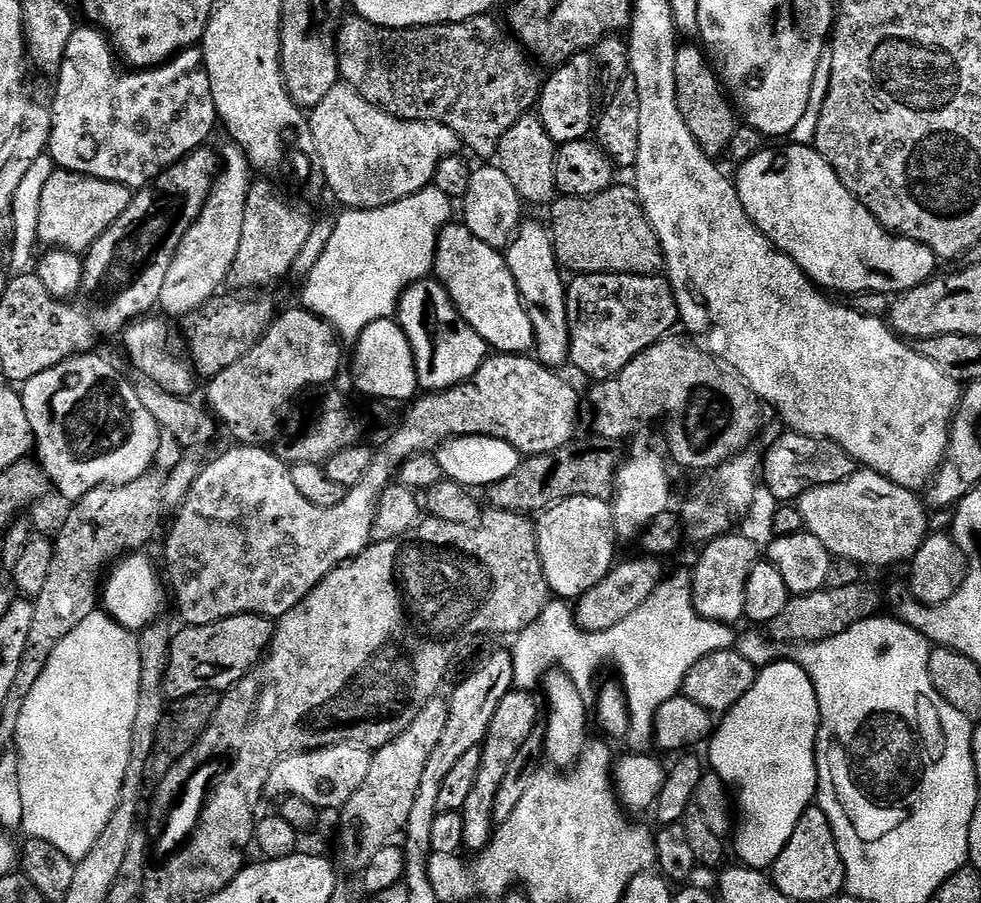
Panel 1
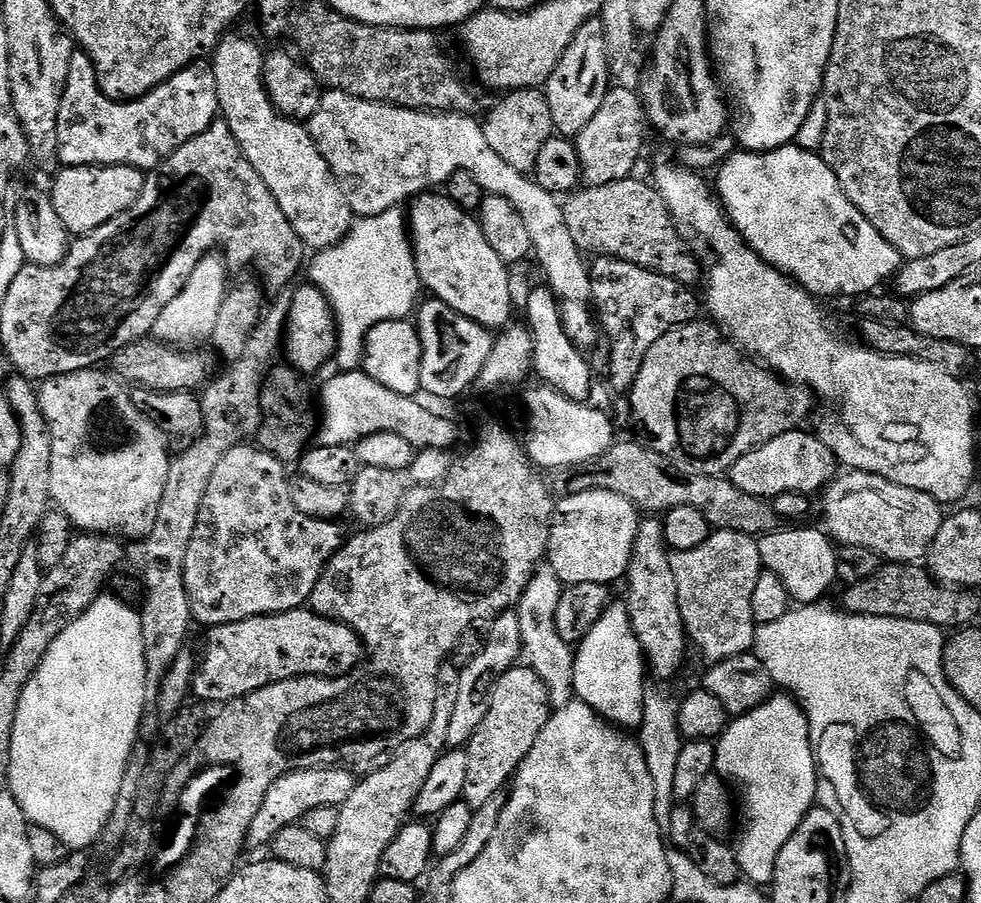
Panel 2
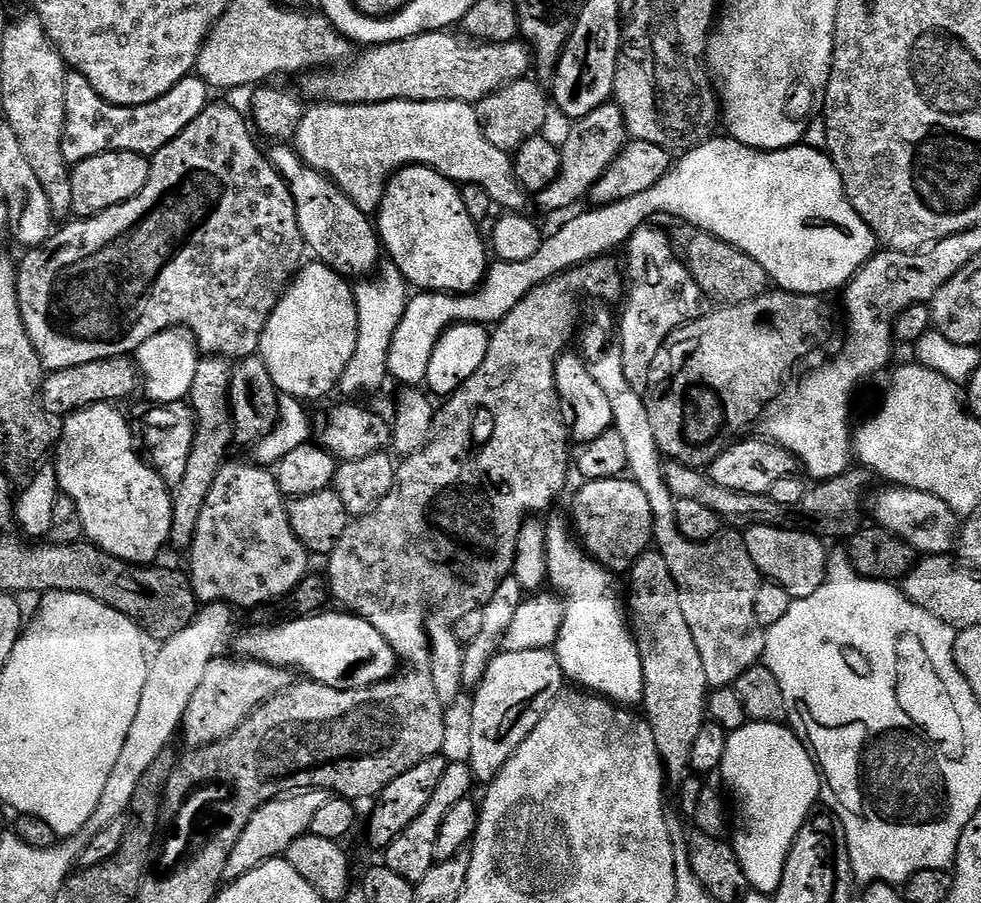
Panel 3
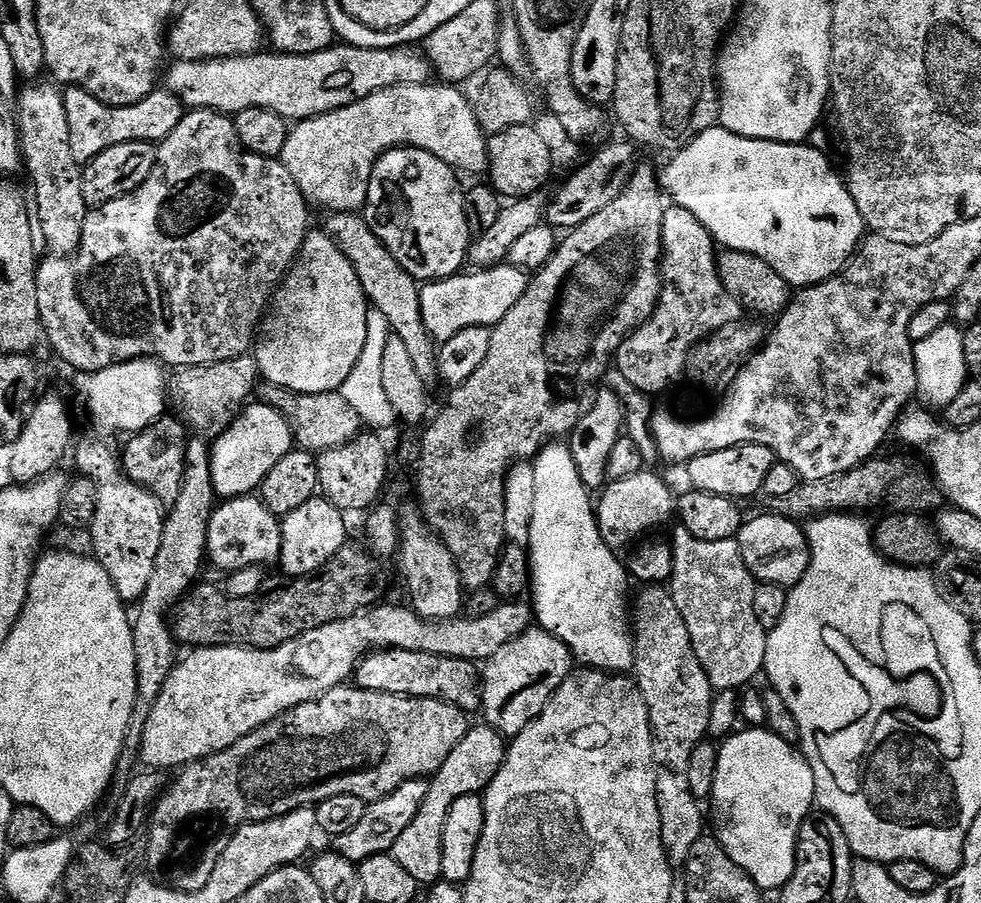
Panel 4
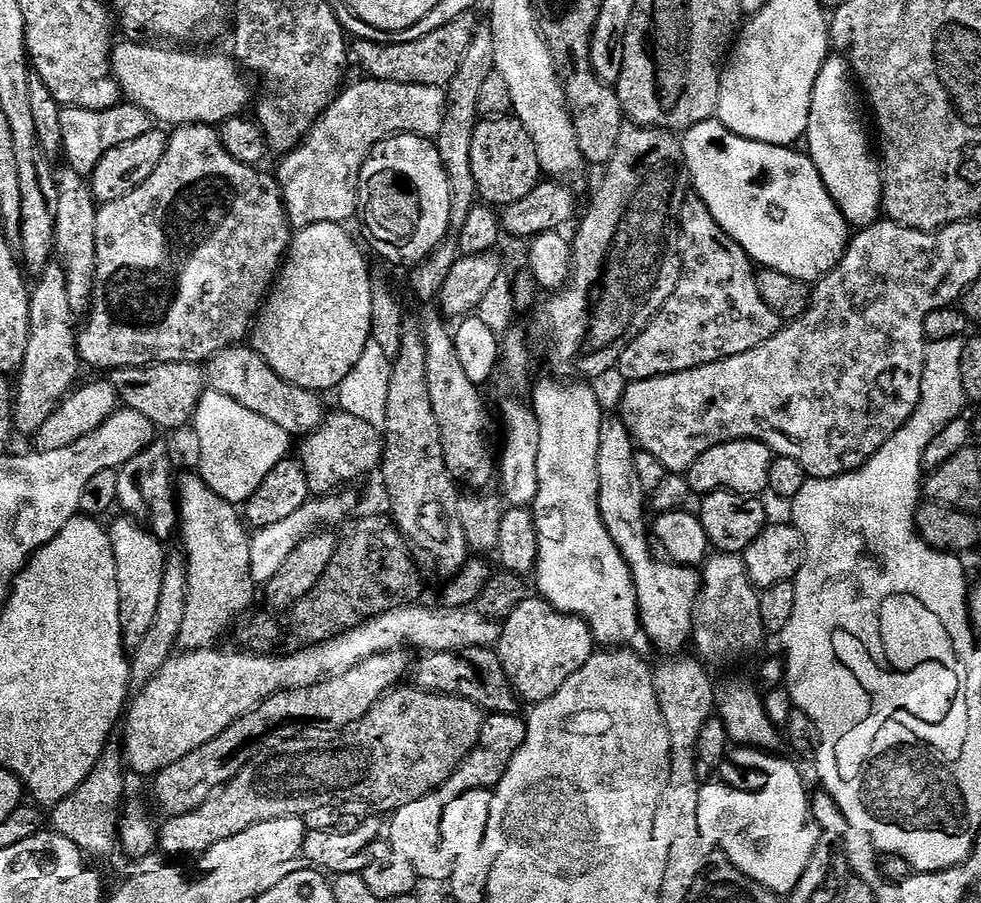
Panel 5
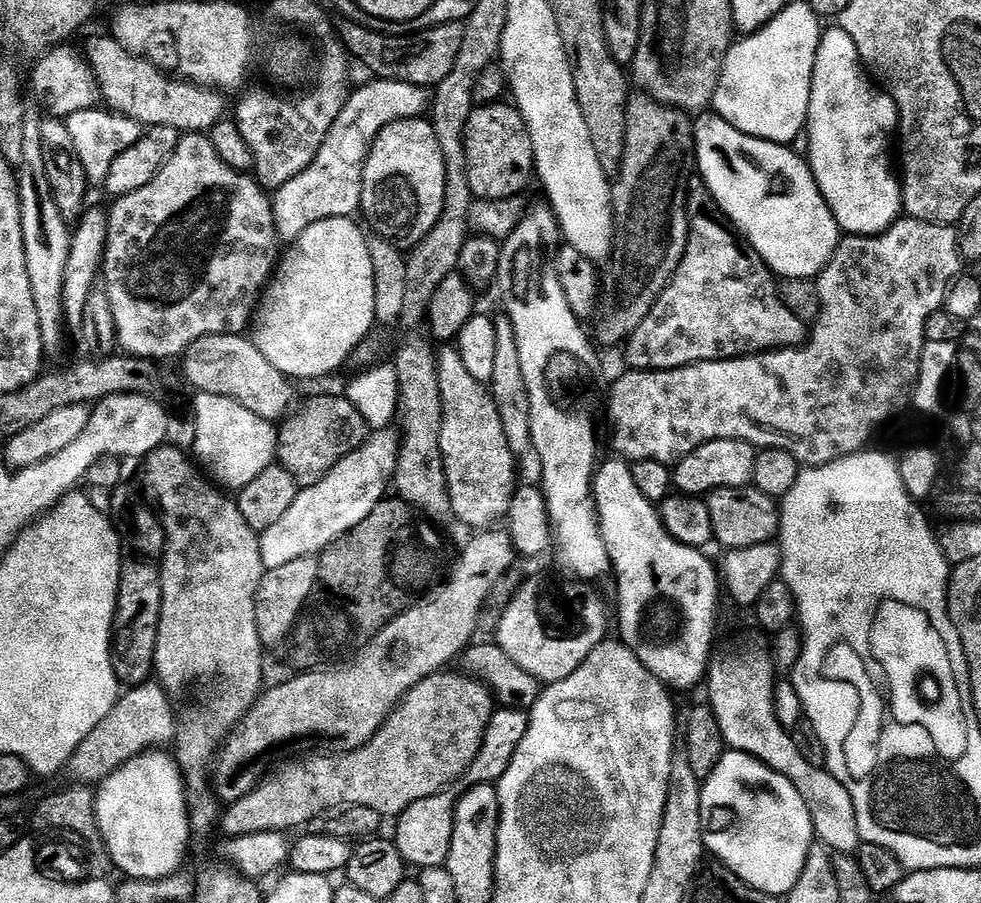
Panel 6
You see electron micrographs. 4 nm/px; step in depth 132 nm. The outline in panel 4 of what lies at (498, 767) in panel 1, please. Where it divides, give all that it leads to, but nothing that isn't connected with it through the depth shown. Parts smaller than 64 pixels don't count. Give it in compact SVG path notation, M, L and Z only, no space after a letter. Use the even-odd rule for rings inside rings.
M533 626L518 638L506 642L498 654L483 665L482 720L505 738L515 738L537 720L550 698L574 671L572 651L556 636Z

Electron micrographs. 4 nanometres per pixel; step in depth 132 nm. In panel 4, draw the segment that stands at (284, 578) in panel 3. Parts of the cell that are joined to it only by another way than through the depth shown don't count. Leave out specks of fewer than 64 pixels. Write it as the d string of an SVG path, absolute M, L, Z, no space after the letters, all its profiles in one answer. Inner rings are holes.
M259 495L234 496L224 498L212 511L208 527L209 565L221 568L224 574L231 574L247 568L263 569L264 564L275 565L282 550L280 520L265 506Z

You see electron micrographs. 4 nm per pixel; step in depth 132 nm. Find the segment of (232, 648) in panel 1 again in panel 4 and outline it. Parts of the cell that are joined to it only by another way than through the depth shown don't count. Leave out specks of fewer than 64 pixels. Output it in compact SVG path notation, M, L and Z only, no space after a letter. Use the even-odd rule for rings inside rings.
M385 648L369 652L356 667L354 684L367 692L385 692L423 700L443 700L453 708L462 709L465 714L479 713L484 698L482 672L473 661L422 654L418 650Z

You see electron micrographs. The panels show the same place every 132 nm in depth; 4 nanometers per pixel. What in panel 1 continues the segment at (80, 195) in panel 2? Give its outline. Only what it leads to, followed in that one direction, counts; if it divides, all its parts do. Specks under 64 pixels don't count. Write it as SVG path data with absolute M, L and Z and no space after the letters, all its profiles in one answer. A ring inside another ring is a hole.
M53 171L40 195L39 243L48 244L44 246L49 249L63 248L65 252L87 253L92 243L102 238L102 234L106 234L106 230L122 218L133 195L133 189L125 184L106 182L77 172Z

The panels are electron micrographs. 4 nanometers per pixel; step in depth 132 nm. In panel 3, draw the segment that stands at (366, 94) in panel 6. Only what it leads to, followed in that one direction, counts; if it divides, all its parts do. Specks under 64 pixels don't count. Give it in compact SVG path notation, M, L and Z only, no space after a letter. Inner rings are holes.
M391 100L381 104L317 103L305 111L296 131L296 153L332 181L369 214L380 211L389 178L410 164L426 164L457 185L477 184L490 194L493 205L520 210L526 193L516 180L513 157L486 142L475 107L461 100L414 102Z

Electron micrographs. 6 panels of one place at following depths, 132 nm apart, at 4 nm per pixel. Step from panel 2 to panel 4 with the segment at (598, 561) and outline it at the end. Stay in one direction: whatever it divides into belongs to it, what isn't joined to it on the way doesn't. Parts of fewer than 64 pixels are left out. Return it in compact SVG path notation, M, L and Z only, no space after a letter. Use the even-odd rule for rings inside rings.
M645 470L627 476L621 480L612 480L609 488L601 494L595 505L596 519L600 521L600 532L604 535L613 550L627 549L635 545L641 538L647 537L659 524L673 519L678 508L678 500L668 489L668 484L660 476L655 476L651 470ZM648 532L648 533L647 533ZM640 536L640 537L639 537ZM628 544L628 545L627 545Z

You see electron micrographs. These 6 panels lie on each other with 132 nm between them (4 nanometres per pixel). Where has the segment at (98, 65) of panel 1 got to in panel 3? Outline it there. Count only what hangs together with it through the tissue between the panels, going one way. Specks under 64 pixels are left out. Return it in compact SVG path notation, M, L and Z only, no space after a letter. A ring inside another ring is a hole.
M69 71L66 74L66 122L62 134L62 154L71 166L86 158L94 158L94 154L107 152L133 152L139 156L153 157L162 146L174 142L186 126L210 102L208 84L193 74L182 78L174 90L162 94L162 98L154 98L154 102L146 102L142 106L123 108L117 104L106 102L82 78L82 74Z

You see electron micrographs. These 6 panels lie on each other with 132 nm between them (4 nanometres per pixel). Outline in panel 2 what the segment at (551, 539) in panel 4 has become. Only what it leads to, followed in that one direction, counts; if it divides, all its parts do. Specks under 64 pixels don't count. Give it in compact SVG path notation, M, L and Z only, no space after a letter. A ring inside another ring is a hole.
M609 603L604 613L600 615L600 620L594 622L594 626L585 634L583 640L579 641L575 653L574 686L572 687L575 699L586 702L586 706L593 708L601 718L607 720L609 724L615 724L621 730L638 729L643 718L643 704L646 695L646 688L644 688L646 661L644 651L640 648L640 643L628 617L627 603Z

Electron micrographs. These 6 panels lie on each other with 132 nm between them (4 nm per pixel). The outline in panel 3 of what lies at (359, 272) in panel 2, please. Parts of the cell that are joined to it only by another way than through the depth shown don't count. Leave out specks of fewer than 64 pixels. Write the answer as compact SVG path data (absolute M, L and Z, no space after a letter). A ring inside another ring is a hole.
M391 262L381 263L375 275L361 279L354 291L358 310L358 346L338 385L339 391L344 391L348 398L360 398L358 396L363 392L376 392L383 386L384 380L389 379L390 342L394 338L394 330L398 330L398 322L402 322L402 314L410 299L408 281L404 279L398 266Z

